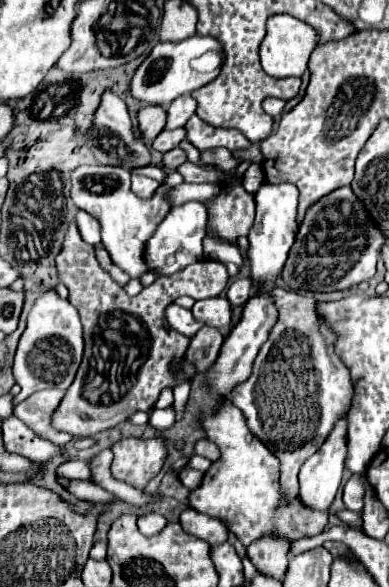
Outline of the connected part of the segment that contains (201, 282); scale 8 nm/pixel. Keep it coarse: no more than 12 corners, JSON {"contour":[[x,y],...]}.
{"contour":[[68,225],[56,255],[84,357],[52,427],[90,437],[174,387],[188,337],[164,309],[210,299],[226,265],[202,259],[136,297]]}

